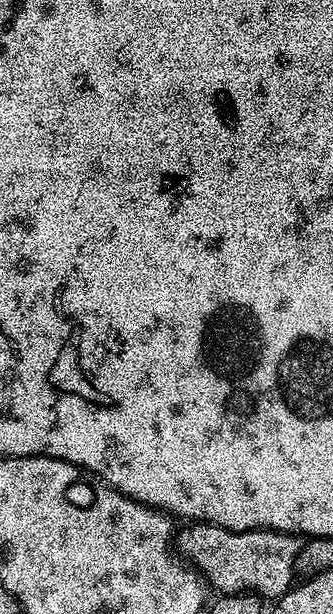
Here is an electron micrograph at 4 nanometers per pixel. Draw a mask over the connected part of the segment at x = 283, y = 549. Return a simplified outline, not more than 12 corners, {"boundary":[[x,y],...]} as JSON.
{"boundary":[[191,523],[177,551],[218,594],[284,595],[299,537]]}

